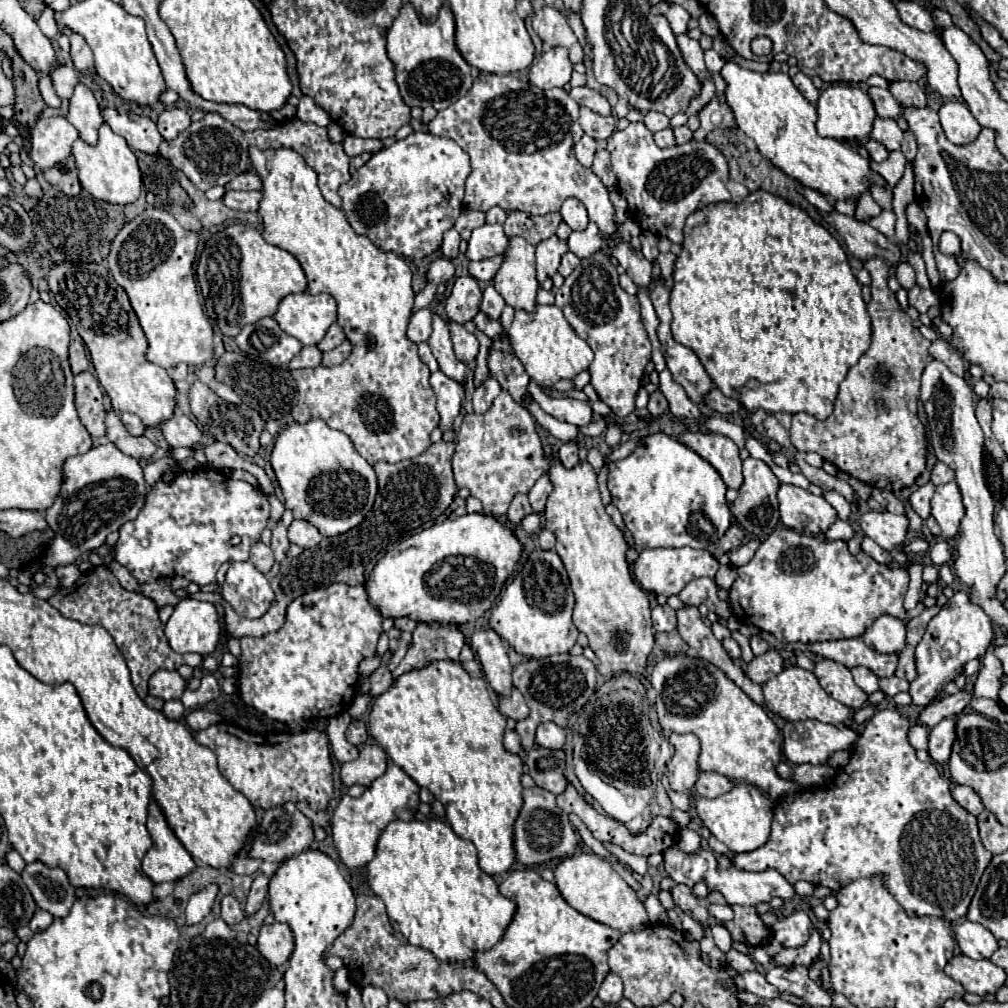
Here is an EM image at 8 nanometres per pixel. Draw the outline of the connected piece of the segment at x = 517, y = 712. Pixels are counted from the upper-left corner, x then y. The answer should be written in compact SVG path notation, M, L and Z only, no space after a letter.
M517 688L511 692L511 696L499 698L499 712L507 718L513 718L513 720L523 720L529 716L527 702L523 700L523 694Z

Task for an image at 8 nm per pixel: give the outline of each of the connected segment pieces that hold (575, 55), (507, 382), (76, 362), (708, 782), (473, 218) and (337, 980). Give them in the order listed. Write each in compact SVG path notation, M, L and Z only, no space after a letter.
M543 6L539 12L535 12L533 30L539 34L539 38L547 46L567 48L573 64L583 62L583 48L581 48L577 36L573 34L571 26L567 24L567 18L553 6Z
M489 350L489 370L499 380L501 388L509 390L509 394L517 402L523 402L523 396L527 394L529 376L517 356L503 354L499 350Z
M73 332L73 340L69 346L69 362L71 362L71 370L73 374L79 374L83 370L89 368L89 358L87 358L87 350L83 340Z
M701 772L699 778L697 778L697 784L695 784L695 790L699 796L703 798L717 798L725 792L729 792L735 784L721 776L721 774L707 774L707 772Z
M463 210L461 216L455 222L455 230L461 234L463 240L469 240L471 232L477 226L485 224L485 212L477 212L477 210Z
M345 968L335 970L333 986L335 986L335 990L339 990L339 992L347 992L347 990L351 988L351 978L349 978L349 974L347 974L347 970L345 970Z

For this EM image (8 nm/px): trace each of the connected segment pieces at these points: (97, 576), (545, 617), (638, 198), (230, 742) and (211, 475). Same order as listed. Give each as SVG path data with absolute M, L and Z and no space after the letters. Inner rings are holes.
M107 564L97 566L89 574L83 574L71 588L55 592L47 602L53 608L57 608L65 618L83 624L101 624L113 636L117 648L127 660L127 666L131 670L131 682L141 698L147 696L147 682L157 670L177 670L181 664L197 668L203 662L203 656L195 652L191 654L173 652L163 634L163 622L159 620L157 604L139 592L129 592L121 588L121 584L117 582Z
M535 550L515 580L505 588L501 602L491 610L489 626L511 646L517 654L527 658L547 658L569 652L577 642L579 630L571 622L573 592L567 572L555 550Z
M631 122L625 130L615 130L607 140L607 150L611 152L611 166L619 182L621 196L629 202L629 218L635 220L641 230L647 230L655 236L667 236L673 244L683 242L683 226L691 212L695 212L701 206L707 206L711 202L727 202L731 200L731 194L727 190L729 182L729 164L723 152L715 148L713 144L707 144L707 140L697 142L689 140L683 146L671 146L671 148L659 148L653 142L653 132L643 122Z
M219 722L213 724L205 730L195 732L195 740L203 746L207 746L209 750L215 752L215 756L219 756L219 770L221 774L241 792L249 798L249 802L255 808L275 808L281 806L285 802L297 802L303 800L307 802L313 810L325 810L331 796L333 796L333 756L327 750L329 748L329 738L327 732L319 732L319 730L307 730L307 732L299 732L299 734L273 734L273 736L257 736L257 734L249 734L245 730L241 730L235 724L229 722ZM261 756L265 756L265 764L261 766L259 760Z
M191 470L175 476L173 482L157 482L149 494L139 516L119 528L119 540L115 544L115 558L123 564L139 584L153 582L161 576L183 576L197 586L215 582L215 574L223 562L249 560L249 548L259 542L261 530L269 520L267 496L243 480L233 480L219 470ZM239 536L239 546L231 546L231 538Z

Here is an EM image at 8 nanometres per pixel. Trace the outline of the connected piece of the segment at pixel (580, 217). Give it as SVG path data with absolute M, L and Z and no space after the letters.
M569 198L561 206L561 216L569 224L571 230L585 230L589 220L587 220L587 210L577 198Z

